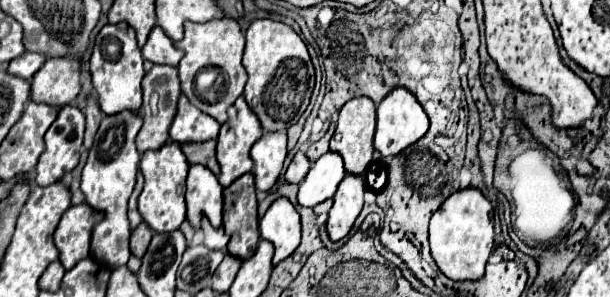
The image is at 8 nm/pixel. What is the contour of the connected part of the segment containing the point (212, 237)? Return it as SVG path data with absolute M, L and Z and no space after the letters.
M202 216L200 232L202 232L202 236L204 236L204 240L202 240L202 244L204 244L204 246L208 246L210 250L226 250L230 236L224 232L224 226L214 228L214 226L210 226L208 218L204 218L204 216Z

